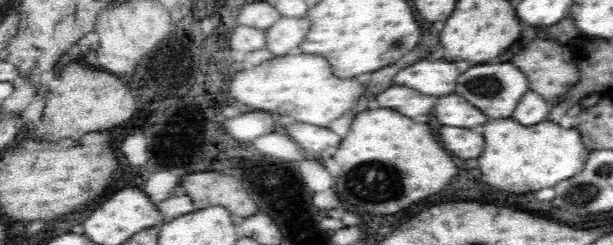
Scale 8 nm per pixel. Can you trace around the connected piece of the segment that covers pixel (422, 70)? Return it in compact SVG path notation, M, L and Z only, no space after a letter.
M417 61L395 75L397 85L413 87L425 95L455 94L457 77L469 69L467 62Z

